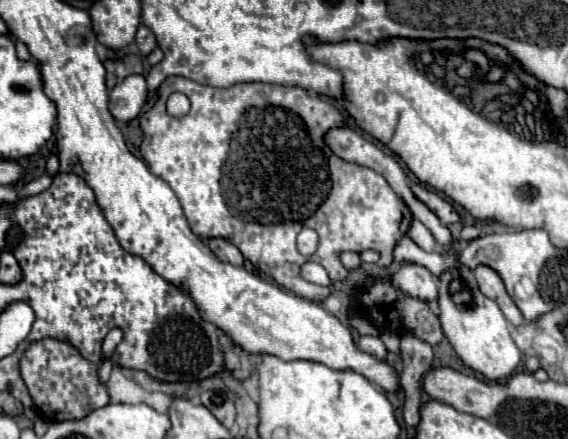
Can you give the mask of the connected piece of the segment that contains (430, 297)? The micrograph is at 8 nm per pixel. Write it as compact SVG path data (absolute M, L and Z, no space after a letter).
M401 264L395 286L411 298L423 302L437 302L437 280L419 264Z

